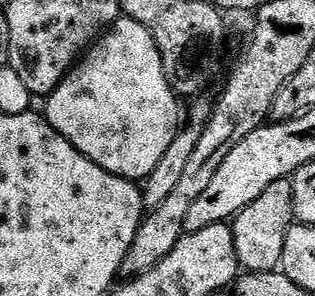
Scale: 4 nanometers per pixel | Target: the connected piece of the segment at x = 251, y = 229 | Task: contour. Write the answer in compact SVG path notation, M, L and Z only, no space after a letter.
M290 179L272 181L252 205L248 205L233 220L234 240L236 241L236 257L239 268L247 272L277 271L282 265L284 241L288 237L288 229L296 220L292 209L292 185Z

